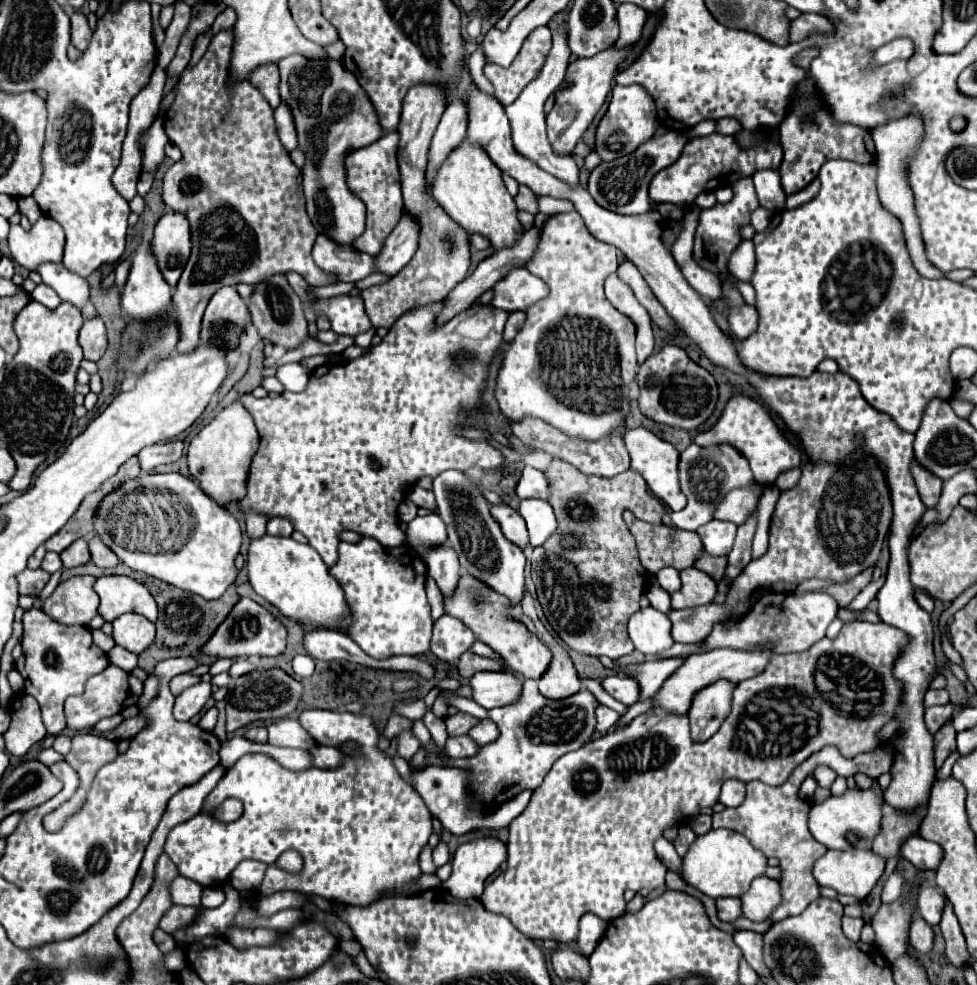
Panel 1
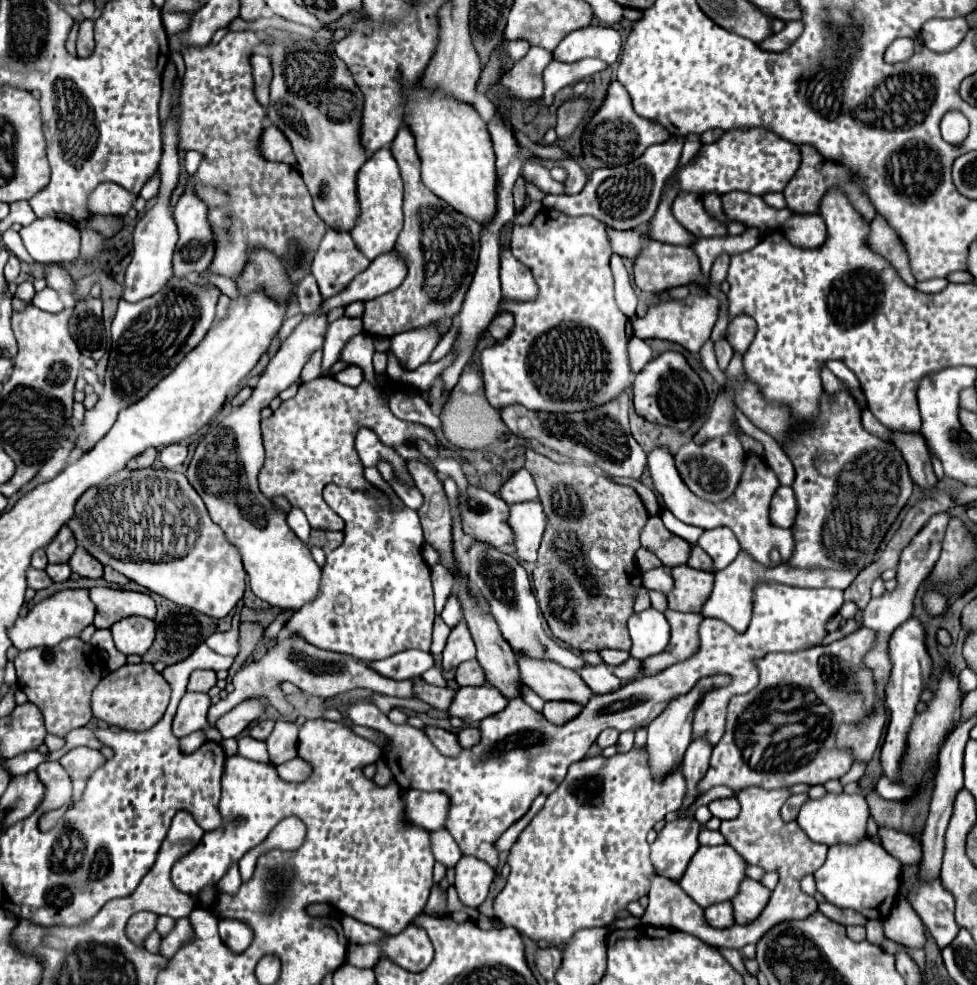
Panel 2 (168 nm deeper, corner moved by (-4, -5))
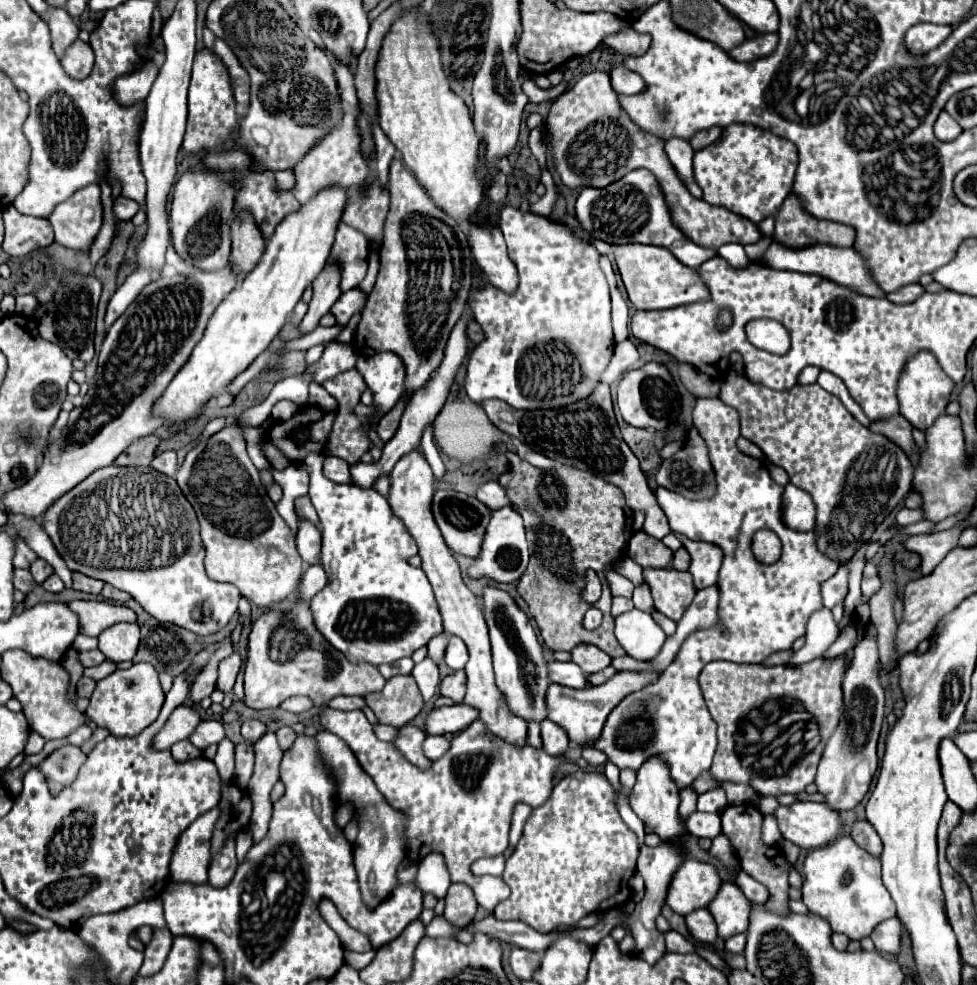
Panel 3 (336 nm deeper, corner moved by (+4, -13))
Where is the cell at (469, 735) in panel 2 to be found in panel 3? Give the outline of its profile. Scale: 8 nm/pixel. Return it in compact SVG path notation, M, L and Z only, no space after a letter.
M429 736L423 744L423 748L425 748L423 752L427 756L431 756L431 760L439 760L449 750L449 746L451 746L451 742L445 736Z

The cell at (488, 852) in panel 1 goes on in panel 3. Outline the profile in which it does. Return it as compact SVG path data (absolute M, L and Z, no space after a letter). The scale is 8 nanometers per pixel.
M453 882L449 886L449 892L445 896L445 916L447 920L453 920L453 924L469 924L475 918L477 912L477 900L467 884Z

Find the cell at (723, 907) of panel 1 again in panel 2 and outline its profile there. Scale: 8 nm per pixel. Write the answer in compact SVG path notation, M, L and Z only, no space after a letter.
M719 902L705 910L705 920L713 928L729 928L733 926L733 908L731 902Z

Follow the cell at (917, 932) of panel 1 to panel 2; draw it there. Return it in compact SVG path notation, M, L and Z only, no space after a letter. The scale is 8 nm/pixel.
M897 900L891 914L883 918L885 938L909 948L925 946L925 928L907 900Z

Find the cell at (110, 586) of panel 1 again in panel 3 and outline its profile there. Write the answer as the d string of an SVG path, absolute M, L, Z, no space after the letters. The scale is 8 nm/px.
M73 600L69 602L69 608L75 614L79 614L81 634L87 636L99 636L105 628L117 622L137 622L137 614L123 604L97 602L97 600Z

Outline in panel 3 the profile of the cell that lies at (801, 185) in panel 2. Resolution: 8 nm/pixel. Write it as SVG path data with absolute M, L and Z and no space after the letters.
M791 192L775 214L773 238L789 248L803 248L817 242L853 246L855 228L831 220L815 220L815 216L805 212L799 196Z

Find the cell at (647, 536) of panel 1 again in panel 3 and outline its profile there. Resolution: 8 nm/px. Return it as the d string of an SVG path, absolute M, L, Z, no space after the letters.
M637 530L627 546L627 556L643 568L671 568L673 550L667 548L661 540Z

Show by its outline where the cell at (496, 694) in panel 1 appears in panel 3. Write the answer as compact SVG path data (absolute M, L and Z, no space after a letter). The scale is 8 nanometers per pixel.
M467 704L441 706L429 712L425 720L425 732L427 734L455 734L465 730L477 718L479 718L477 708Z

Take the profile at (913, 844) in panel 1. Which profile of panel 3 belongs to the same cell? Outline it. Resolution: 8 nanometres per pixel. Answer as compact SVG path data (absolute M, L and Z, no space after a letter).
M855 822L853 826L851 826L851 836L855 838L855 842L861 846L861 848L865 848L869 854L873 854L873 856L881 856L881 852L883 852L883 842L881 842L881 838L879 838L879 834L875 832L875 828L871 828L871 824L867 824L867 822Z

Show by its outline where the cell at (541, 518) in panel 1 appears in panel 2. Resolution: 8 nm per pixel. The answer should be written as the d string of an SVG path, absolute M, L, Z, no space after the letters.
M539 500L531 502L521 502L513 504L509 508L509 518L507 524L513 530L513 546L515 546L515 556L519 562L535 562L537 560L537 550L543 538L545 530L545 512Z

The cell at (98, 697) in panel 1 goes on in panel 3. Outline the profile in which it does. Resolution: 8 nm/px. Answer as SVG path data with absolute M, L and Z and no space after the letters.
M139 662L133 664L129 670L115 670L107 678L99 680L85 714L99 728L109 730L115 738L131 738L145 730L159 716L163 700L165 694L157 680L155 668L147 662Z

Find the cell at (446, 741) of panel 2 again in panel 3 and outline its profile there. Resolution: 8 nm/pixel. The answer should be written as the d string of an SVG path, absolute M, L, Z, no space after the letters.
M407 724L407 726L403 726L401 730L399 730L399 736L395 738L395 744L397 744L397 748L403 752L403 754L407 754L409 758L407 760L411 760L415 766L419 766L421 770L427 770L427 768L431 768L431 760L423 754L423 740L427 738L427 734L421 730L421 728L417 728L417 726L413 726L413 724Z

